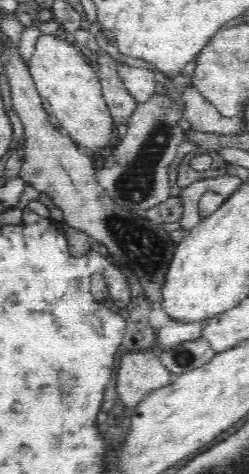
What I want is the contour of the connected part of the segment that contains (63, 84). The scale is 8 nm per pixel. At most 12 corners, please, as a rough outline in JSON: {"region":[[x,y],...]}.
{"region":[[42,34],[27,66],[64,133],[111,150],[112,114],[90,63]]}

